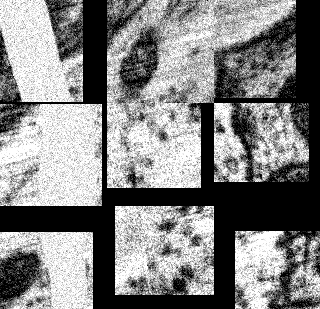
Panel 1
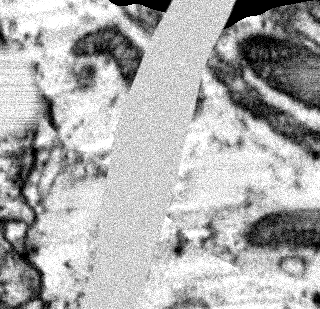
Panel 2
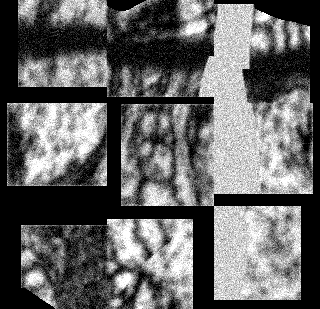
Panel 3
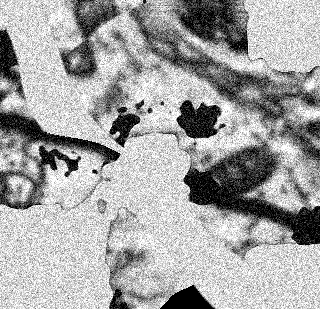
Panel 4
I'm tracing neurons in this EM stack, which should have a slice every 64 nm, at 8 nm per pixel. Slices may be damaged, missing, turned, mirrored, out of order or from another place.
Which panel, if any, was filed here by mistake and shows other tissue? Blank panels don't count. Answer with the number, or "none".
3

